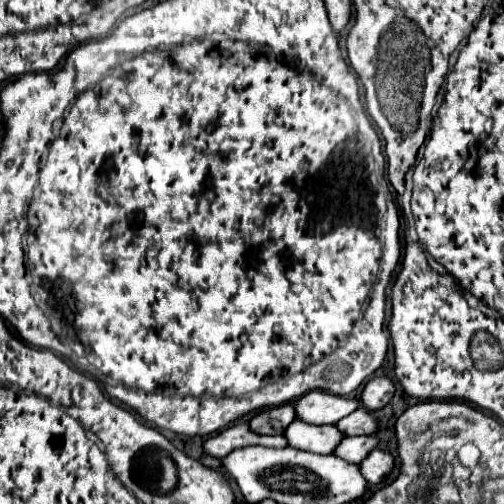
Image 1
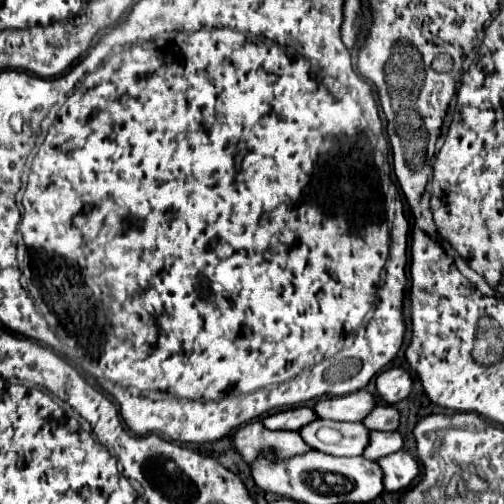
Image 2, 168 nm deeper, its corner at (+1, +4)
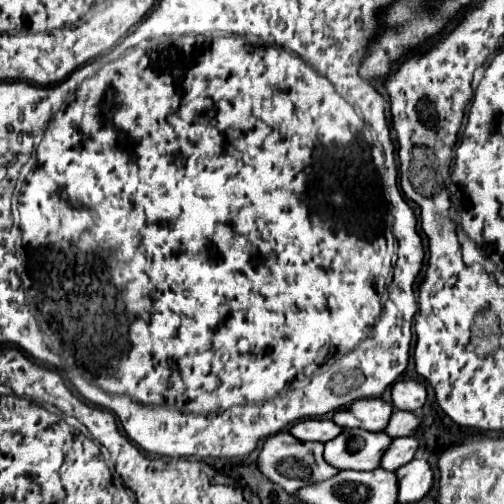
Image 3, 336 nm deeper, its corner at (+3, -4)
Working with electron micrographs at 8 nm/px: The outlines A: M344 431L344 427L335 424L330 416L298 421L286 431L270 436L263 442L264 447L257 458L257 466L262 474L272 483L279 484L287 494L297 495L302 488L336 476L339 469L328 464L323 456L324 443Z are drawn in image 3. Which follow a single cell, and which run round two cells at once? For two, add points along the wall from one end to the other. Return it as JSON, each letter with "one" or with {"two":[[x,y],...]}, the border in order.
{"A":{"two":[[288,429],[298,439],[319,441],[323,444]]}}

